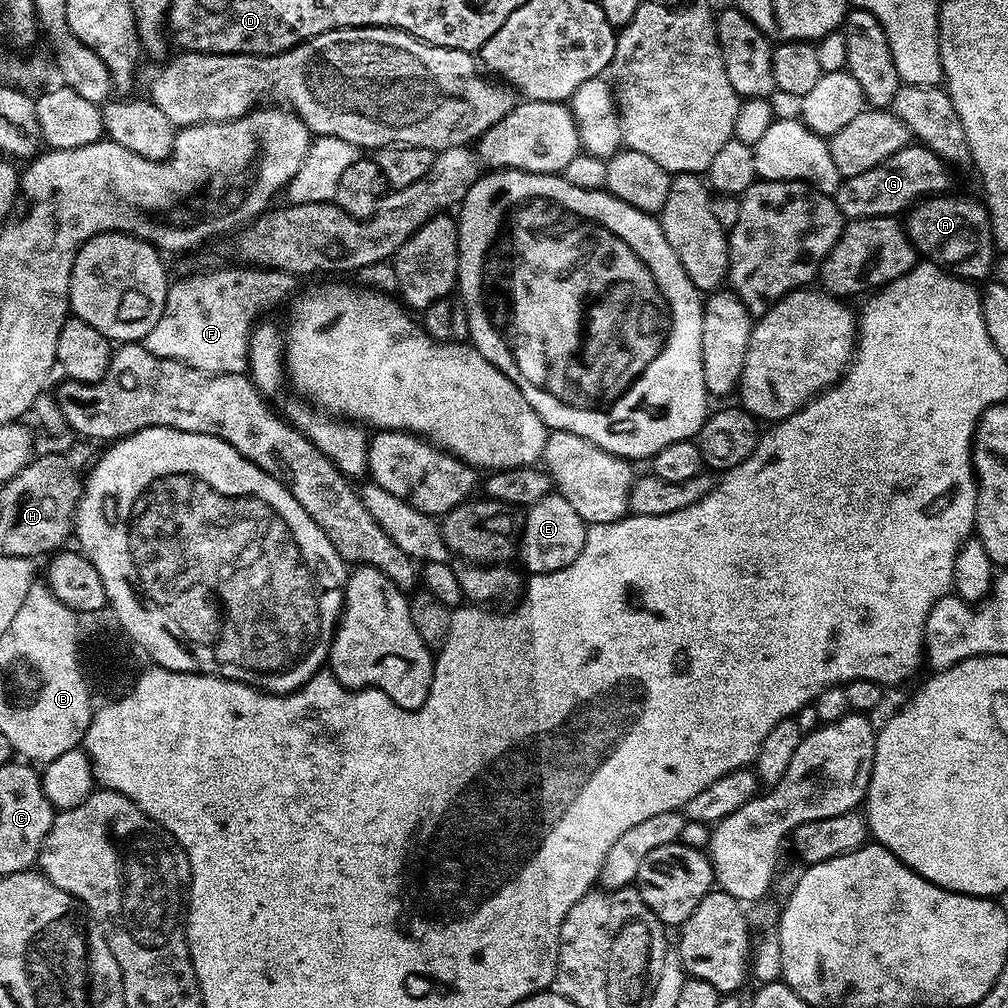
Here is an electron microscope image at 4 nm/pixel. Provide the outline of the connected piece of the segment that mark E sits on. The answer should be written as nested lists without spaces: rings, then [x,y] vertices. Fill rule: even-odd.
[[[553,490],[540,502],[534,502],[523,513],[522,527],[518,537],[518,560],[525,564],[529,573],[553,572],[562,570],[562,566],[570,566],[578,554],[582,554],[582,546],[586,546],[586,534],[589,525],[585,524],[578,513]]]

